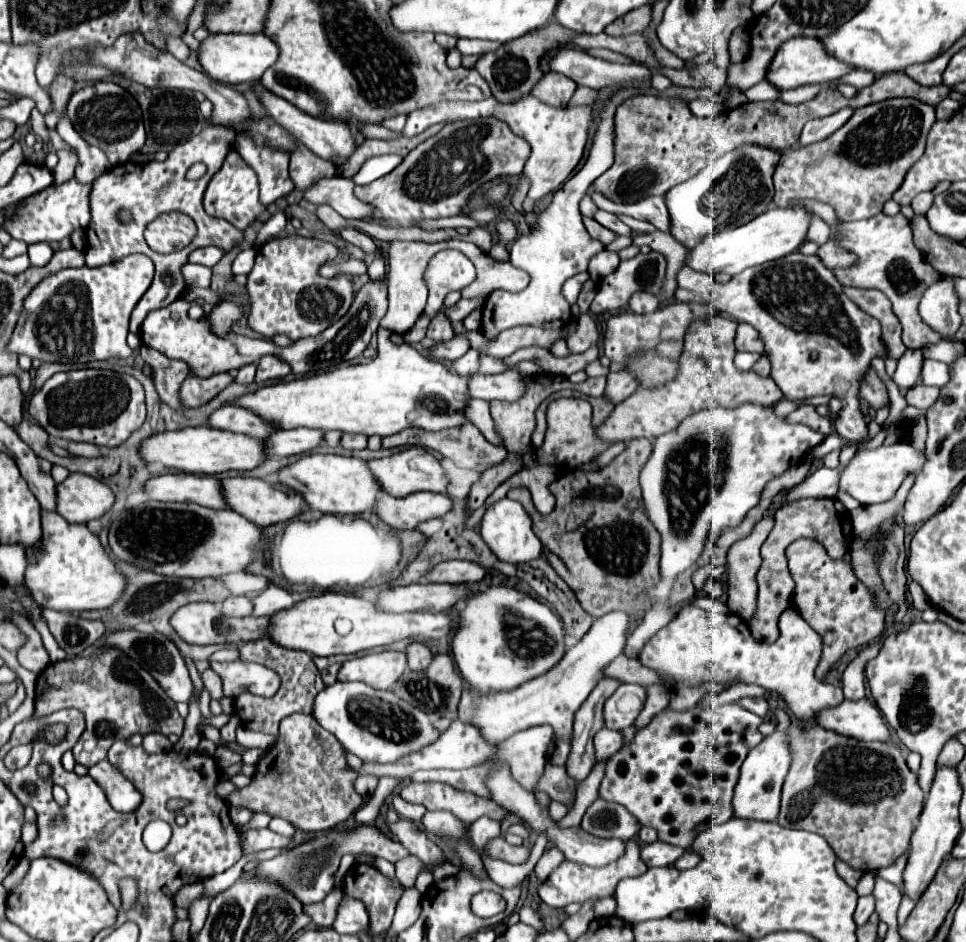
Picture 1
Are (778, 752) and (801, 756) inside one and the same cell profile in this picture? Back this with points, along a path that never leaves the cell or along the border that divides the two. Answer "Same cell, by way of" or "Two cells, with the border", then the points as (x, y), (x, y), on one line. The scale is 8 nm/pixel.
Two cells, with the border (777, 821), (781, 805), (781, 790), (783, 789), (783, 784), (786, 775), (790, 770), (792, 760), (790, 749), (790, 730), (792, 721)

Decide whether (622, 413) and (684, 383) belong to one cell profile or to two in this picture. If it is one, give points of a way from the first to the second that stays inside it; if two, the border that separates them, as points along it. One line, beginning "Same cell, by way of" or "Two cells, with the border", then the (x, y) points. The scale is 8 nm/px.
Same cell, by way of (656, 410)

